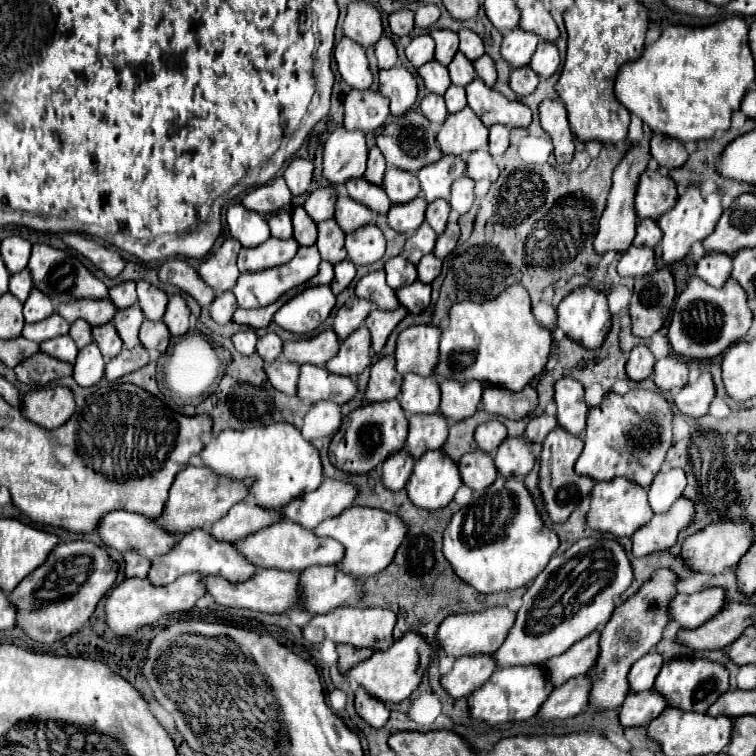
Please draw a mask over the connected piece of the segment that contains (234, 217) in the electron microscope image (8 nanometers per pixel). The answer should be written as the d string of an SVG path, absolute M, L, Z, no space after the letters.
M236 203L228 207L226 225L232 239L238 239L242 247L256 247L262 245L270 237L270 229L264 217L246 209L244 205Z

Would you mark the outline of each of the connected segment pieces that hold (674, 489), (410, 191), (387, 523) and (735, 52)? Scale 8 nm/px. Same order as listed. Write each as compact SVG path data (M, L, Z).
M682 469L660 471L652 485L648 487L648 503L654 513L664 513L682 495L686 485L686 475Z
M386 169L384 175L384 191L392 203L408 203L416 197L420 197L420 181L412 173L404 173L402 169Z
M348 507L344 513L340 513L338 517L332 517L328 521L322 521L314 533L318 537L332 537L338 539L344 547L344 557L342 561L336 563L336 567L342 573L348 573L356 579L366 579L372 577L376 573L380 573L392 559L396 549L400 547L402 539L404 539L404 521L400 521L400 517L386 513L382 509L370 509L370 507Z
M728 17L704 29L664 27L658 41L646 45L636 61L620 67L614 93L654 133L688 143L712 139L714 131L728 131L730 117L740 109L752 81L754 59L748 49L748 25L742 17Z

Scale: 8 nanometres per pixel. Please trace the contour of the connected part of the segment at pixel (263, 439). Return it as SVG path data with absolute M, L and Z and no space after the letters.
M272 423L260 429L224 429L200 451L204 467L218 477L254 479L248 487L250 501L264 509L282 509L288 501L320 487L322 465L316 447L290 423Z

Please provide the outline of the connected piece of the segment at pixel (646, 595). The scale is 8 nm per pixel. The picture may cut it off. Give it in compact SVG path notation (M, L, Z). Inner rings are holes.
M658 569L644 587L630 597L608 621L600 635L600 653L594 667L588 671L592 679L590 689L590 705L600 709L616 709L628 695L628 681L626 675L630 667L644 657L660 639L662 631L670 621L668 603L676 595L676 581L678 577L670 569Z

